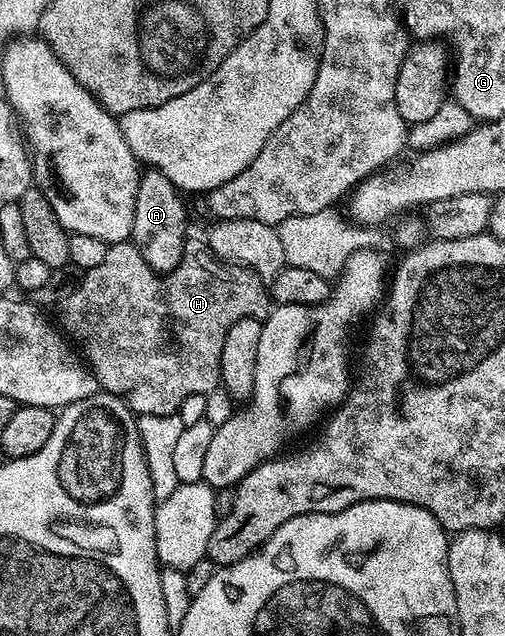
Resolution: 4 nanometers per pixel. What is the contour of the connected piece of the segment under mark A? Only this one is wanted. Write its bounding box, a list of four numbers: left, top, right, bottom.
[131,168,190,274]

